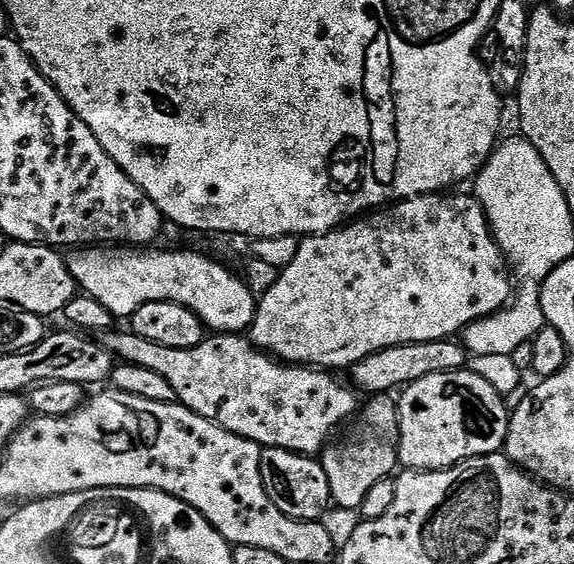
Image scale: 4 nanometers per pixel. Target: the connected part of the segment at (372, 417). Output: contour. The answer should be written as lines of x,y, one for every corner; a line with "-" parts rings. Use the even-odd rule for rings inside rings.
375,395
368,401
371,402
368,405
366,402
361,409
361,417
363,413
364,421
363,430
356,437
347,437
344,441
332,440
321,454
321,464
325,471
325,479
329,479
332,502
341,509
359,510
361,503
365,503
365,494
381,479
392,476
399,465
397,448
399,443
399,406
396,398
391,395

